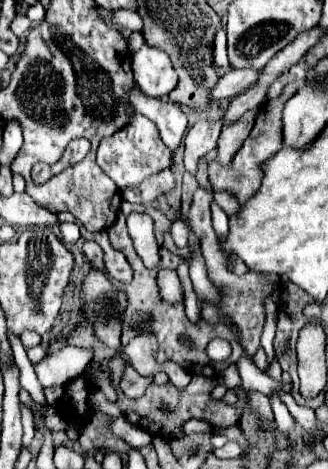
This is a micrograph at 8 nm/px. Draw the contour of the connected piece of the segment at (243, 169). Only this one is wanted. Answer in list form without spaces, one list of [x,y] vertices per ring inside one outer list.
[[[290,82],[278,98],[264,102],[264,106],[258,112],[258,118],[256,118],[256,124],[254,124],[250,136],[244,140],[242,148],[234,154],[234,158],[232,158],[232,162],[228,166],[220,166],[216,160],[212,160],[208,164],[210,184],[212,184],[214,190],[230,190],[230,192],[234,192],[240,204],[246,202],[246,198],[250,198],[256,192],[256,188],[260,186],[260,178],[262,178],[260,164],[266,162],[270,156],[274,156],[282,148],[282,108],[284,108],[286,100],[296,92],[296,88],[298,88],[298,84]]]

